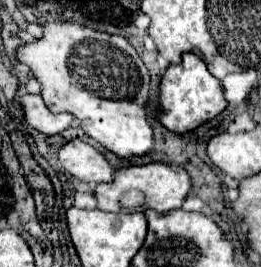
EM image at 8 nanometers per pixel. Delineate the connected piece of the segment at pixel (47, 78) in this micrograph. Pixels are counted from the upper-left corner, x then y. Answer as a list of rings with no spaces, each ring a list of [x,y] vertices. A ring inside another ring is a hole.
[[[45,23],[43,37],[25,43],[17,57],[29,65],[43,85],[43,99],[41,95],[25,95],[21,99],[25,119],[31,127],[45,135],[57,135],[69,127],[79,127],[81,121],[83,131],[117,157],[141,157],[151,151],[153,127],[145,111],[151,75],[125,37],[93,31],[79,23]],[[47,107],[67,113],[51,113]]]

